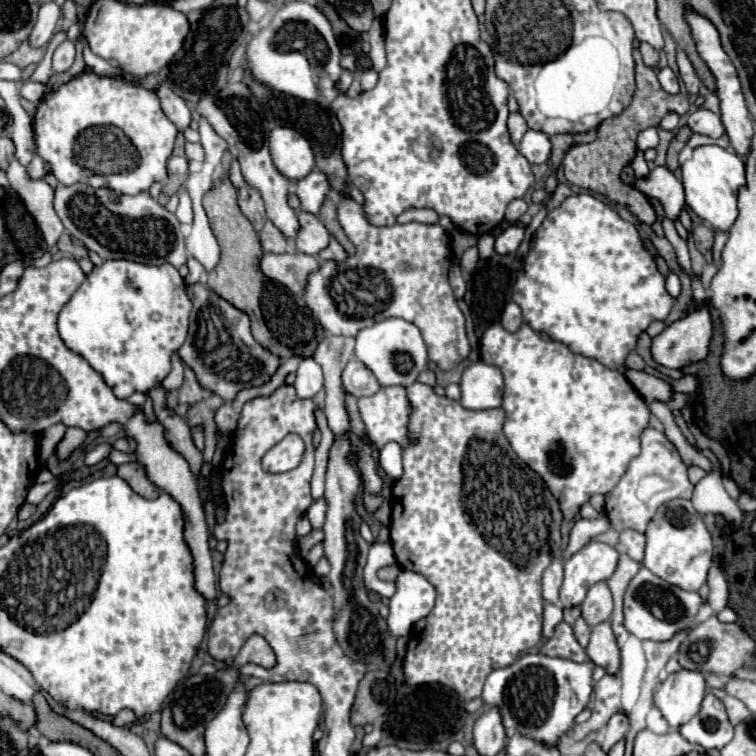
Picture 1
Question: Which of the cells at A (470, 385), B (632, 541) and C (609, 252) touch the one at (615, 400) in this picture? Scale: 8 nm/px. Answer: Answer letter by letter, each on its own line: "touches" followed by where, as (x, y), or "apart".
A: touches (502, 377)
B: apart
C: touches (567, 346)

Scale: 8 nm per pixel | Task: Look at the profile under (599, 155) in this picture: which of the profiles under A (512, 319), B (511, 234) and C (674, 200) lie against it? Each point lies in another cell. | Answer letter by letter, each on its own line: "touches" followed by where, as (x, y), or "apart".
A: apart
B: apart
C: touches (641, 192)

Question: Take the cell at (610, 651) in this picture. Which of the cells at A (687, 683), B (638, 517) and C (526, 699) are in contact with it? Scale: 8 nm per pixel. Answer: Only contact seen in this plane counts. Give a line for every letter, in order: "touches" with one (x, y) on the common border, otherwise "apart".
A: apart
B: apart
C: touches (592, 661)

